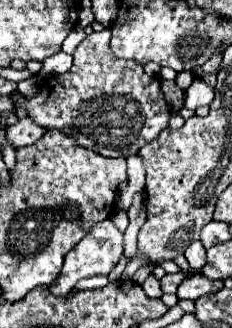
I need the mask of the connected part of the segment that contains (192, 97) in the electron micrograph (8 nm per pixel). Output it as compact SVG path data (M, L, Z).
M195 78L189 90L185 92L185 108L197 110L199 106L209 106L213 102L213 88L207 86L201 78Z

